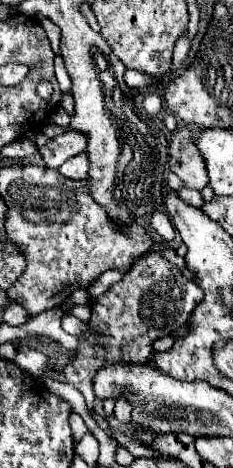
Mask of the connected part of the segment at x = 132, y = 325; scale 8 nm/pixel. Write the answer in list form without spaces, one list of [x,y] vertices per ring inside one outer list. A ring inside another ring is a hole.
[[[147,252],[143,258],[135,260],[123,280],[113,284],[105,294],[91,298],[91,332],[81,336],[83,344],[79,360],[67,364],[61,370],[48,367],[43,380],[51,378],[55,382],[67,382],[75,386],[85,396],[88,410],[93,414],[95,394],[92,378],[95,370],[115,360],[149,362],[153,356],[153,340],[171,334],[177,326],[187,322],[191,310],[195,310],[199,302],[203,302],[203,290],[199,290],[199,286],[191,284],[191,280],[187,280],[181,270],[173,266],[161,252]],[[91,344],[105,344],[107,348],[89,348]]]

